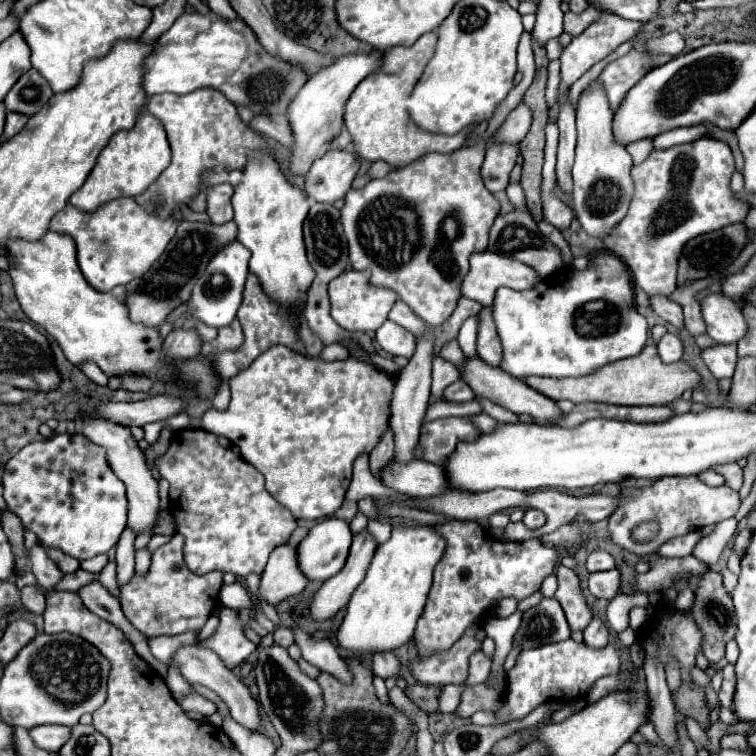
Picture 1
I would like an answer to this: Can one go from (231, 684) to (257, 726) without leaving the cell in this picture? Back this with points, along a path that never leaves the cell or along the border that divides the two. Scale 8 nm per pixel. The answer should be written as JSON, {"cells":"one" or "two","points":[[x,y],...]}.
{"cells":"one","points":[[248,704]]}

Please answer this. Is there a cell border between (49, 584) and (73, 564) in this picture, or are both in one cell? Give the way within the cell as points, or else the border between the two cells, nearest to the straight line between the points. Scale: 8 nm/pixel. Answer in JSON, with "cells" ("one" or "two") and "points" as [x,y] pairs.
{"cells":"two","points":[[41,544],[42,548],[46,551],[46,554],[57,564],[57,567],[60,568],[60,570],[64,572],[65,575]]}

